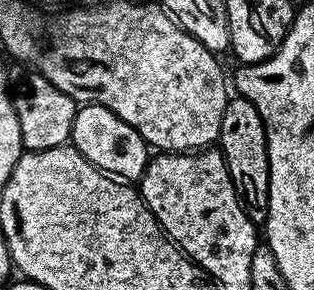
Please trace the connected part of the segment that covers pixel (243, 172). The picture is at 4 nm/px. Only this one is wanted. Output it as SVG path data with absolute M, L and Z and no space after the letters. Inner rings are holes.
M244 96L235 97L231 97L224 108L224 120L220 120L217 145L222 151L222 158L226 162L242 210L248 220L254 222L255 227L262 228L266 225L270 199L270 161L266 129L257 108Z

